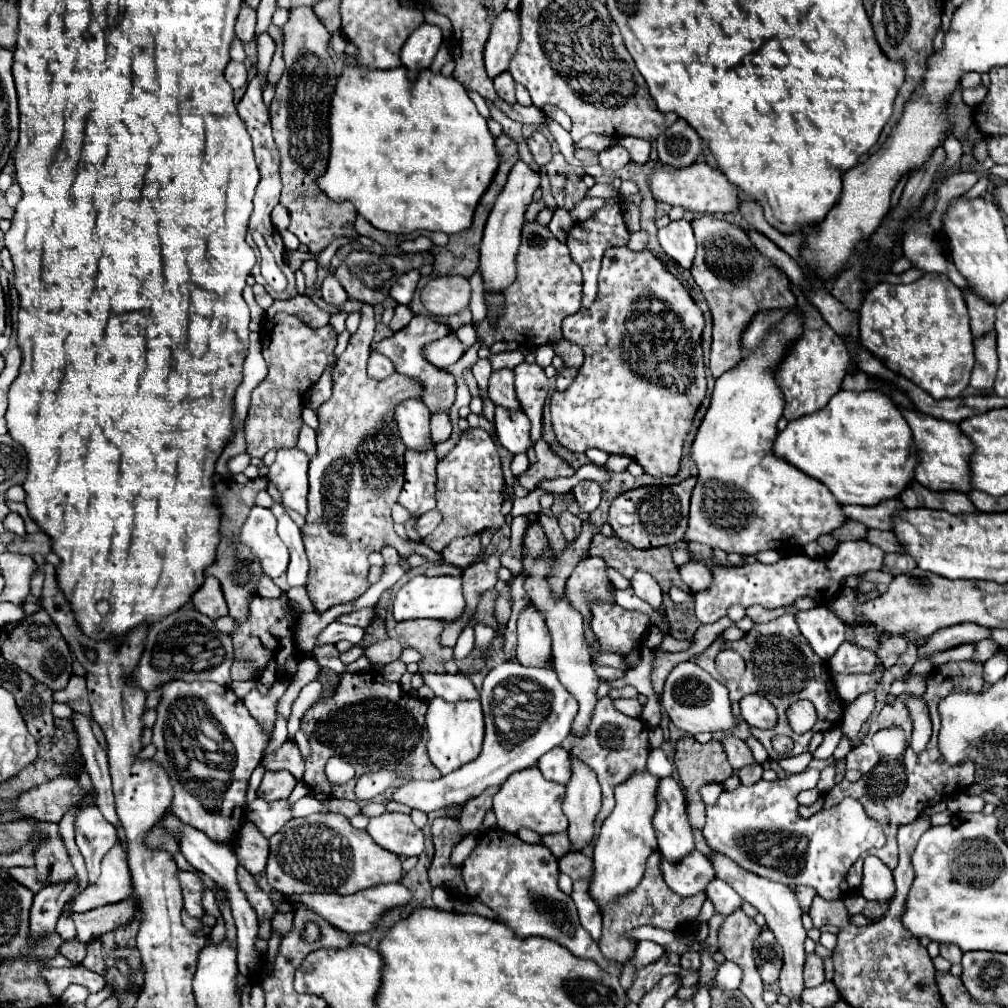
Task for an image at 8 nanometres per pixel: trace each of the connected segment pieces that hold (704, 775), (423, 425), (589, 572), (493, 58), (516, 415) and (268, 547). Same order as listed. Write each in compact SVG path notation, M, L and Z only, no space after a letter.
M693 737L681 739L677 743L677 751L675 751L675 767L677 767L677 773L679 773L679 779L681 779L683 787L687 789L687 815L689 815L689 823L693 827L701 829L703 823L705 823L705 803L699 797L699 787L703 783L723 783L733 773L729 761L727 761L725 749L723 749L723 745L719 741L697 743Z
M407 399L395 407L395 421L399 425L399 433L403 443L411 451L429 451L431 449L431 433L429 433L429 417L425 403L421 399Z
M587 557L573 569L571 577L567 579L567 587L565 587L565 595L569 597L571 605L577 611L581 611L581 615L585 619L585 637L587 637L589 645L595 643L593 631L589 627L589 621L591 621L589 603L595 599L613 603L613 593L611 593L613 587L607 579L605 569L607 569L607 565L603 559Z
M515 11L499 13L499 17L495 17L495 21L491 23L491 31L483 51L485 71L491 79L507 71L509 61L517 51L517 43L519 43L519 15Z
M495 407L495 427L499 443L509 449L513 455L527 453L533 447L533 441L529 437L531 425L527 415L521 411L509 411L503 407Z
M253 507L239 533L239 539L253 549L253 553L261 559L263 571L271 579L277 579L287 571L289 551L277 535L277 519L269 509Z

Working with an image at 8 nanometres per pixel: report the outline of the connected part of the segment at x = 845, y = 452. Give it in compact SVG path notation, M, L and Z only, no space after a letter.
M841 389L831 397L825 409L795 419L777 435L775 455L789 461L803 473L819 479L835 495L841 505L877 505L879 501L897 499L915 481L915 467L919 463L919 451L913 441L913 433L889 395L881 391L845 391Z

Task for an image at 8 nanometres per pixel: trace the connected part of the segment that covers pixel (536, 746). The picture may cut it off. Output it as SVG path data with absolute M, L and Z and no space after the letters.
M513 661L501 663L487 673L481 689L481 705L485 715L485 743L481 755L459 771L437 781L403 783L393 791L393 801L423 813L431 813L453 803L463 805L467 799L481 795L487 787L505 783L515 771L533 767L541 755L551 747L557 747L569 735L575 711L579 709L575 697L559 683L553 669L523 667Z

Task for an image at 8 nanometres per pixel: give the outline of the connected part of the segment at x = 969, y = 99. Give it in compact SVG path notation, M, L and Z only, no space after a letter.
M979 85L979 87L971 89L963 89L962 98L968 106L974 108L984 101L987 92L987 89L983 85Z

